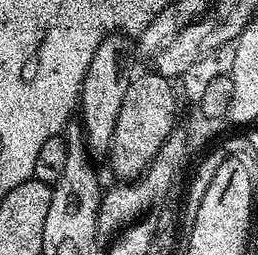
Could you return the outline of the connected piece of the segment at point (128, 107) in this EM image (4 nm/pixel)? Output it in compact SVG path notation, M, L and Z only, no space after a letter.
M154 71L136 76L129 91L125 91L125 103L121 103L121 115L117 115L117 127L113 131L113 143L109 154L111 169L119 179L134 179L143 174L153 163L159 149L175 125L175 89L168 78Z

